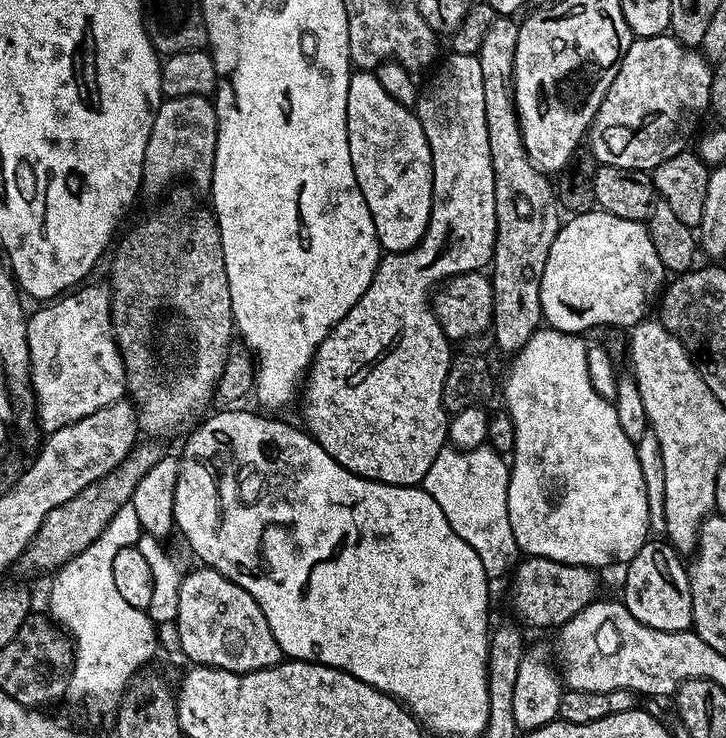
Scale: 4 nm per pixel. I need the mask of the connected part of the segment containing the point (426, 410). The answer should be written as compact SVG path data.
M452 52L439 65L440 73L429 82L423 85L422 91L417 95L416 107L414 109L417 118L422 122L422 130L426 134L426 142L432 159L432 209L428 219L428 229L424 240L432 240L432 252L425 246L417 246L409 252L390 252L380 257L380 267L377 268L366 294L358 298L356 305L349 310L346 318L338 322L335 328L328 333L328 337L316 348L316 356L312 359L312 365L308 368L306 379L302 384L302 400L304 396L304 420L307 431L346 470L350 470L355 476L361 476L367 480L377 480L383 484L407 484L416 486L423 481L426 470L430 470L434 458L446 446L448 440L449 413L444 410L442 402L442 386L446 382L448 367L452 364L454 355L453 345L448 335L442 330L438 318L432 309L430 299L434 289L449 280L451 276L457 276L463 272L478 272L487 269L492 263L492 251L496 245L496 207L494 206L494 166L490 158L490 138L486 130L486 94L482 90L482 62L479 55L458 54Z

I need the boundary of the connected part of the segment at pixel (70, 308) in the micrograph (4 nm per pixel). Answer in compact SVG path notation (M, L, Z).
M85 283L71 294L45 303L28 318L28 341L30 342L30 366L32 367L32 391L34 393L34 412L38 424L45 433L58 430L102 406L115 400L125 399L126 377L124 359L120 357L120 348L116 345L116 336L112 332L112 294L100 284Z

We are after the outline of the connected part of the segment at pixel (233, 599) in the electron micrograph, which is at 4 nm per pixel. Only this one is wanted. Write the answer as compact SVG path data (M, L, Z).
M198 566L197 569L187 571L183 577L178 592L178 612L176 626L180 634L180 652L187 655L191 663L210 668L224 669L227 672L246 673L258 669L272 668L281 663L284 655L278 642L270 631L266 616L258 602L250 597L248 591L237 583L207 566Z

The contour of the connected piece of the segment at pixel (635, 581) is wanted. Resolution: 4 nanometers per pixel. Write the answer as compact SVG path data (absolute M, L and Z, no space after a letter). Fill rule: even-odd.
M649 538L626 566L624 596L626 610L638 622L663 632L686 632L692 628L692 595L688 569L681 553L660 538Z

